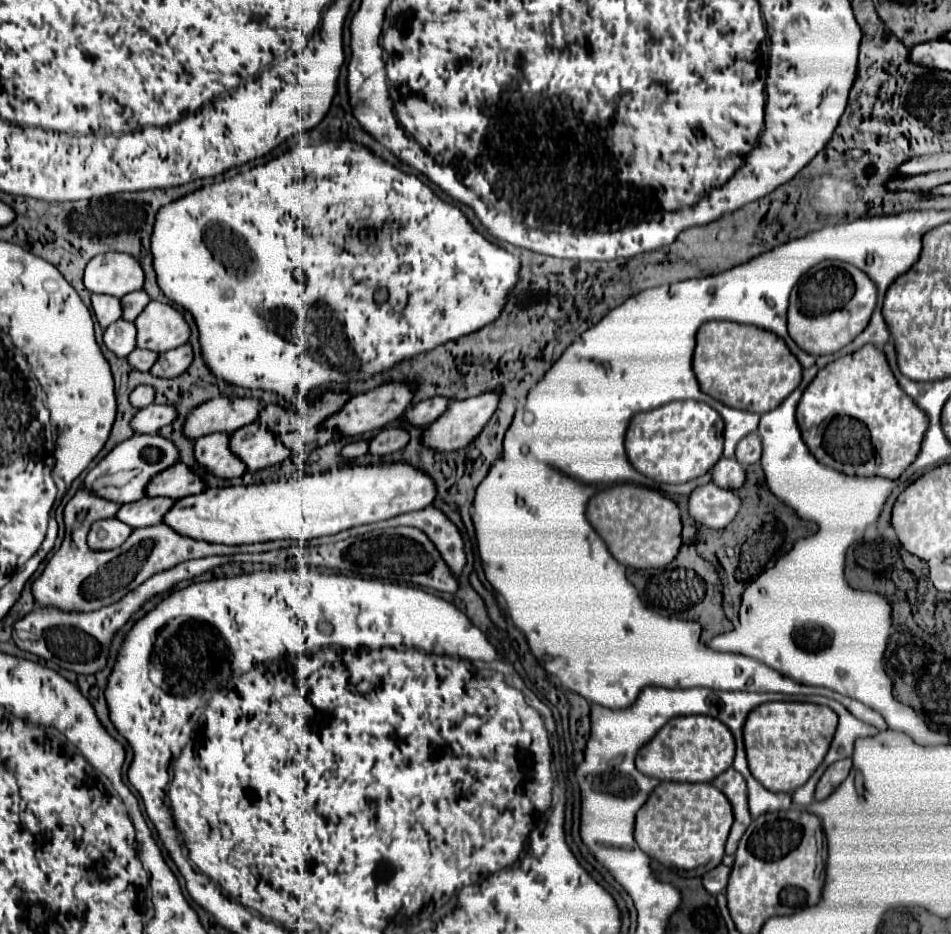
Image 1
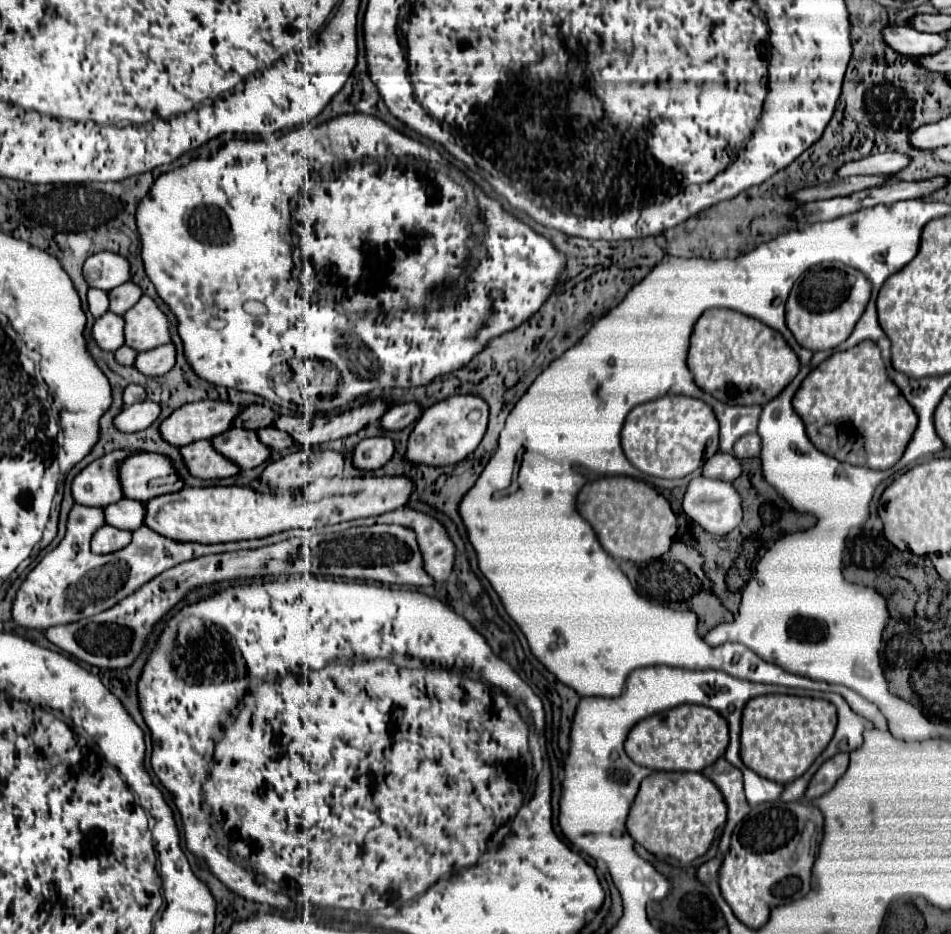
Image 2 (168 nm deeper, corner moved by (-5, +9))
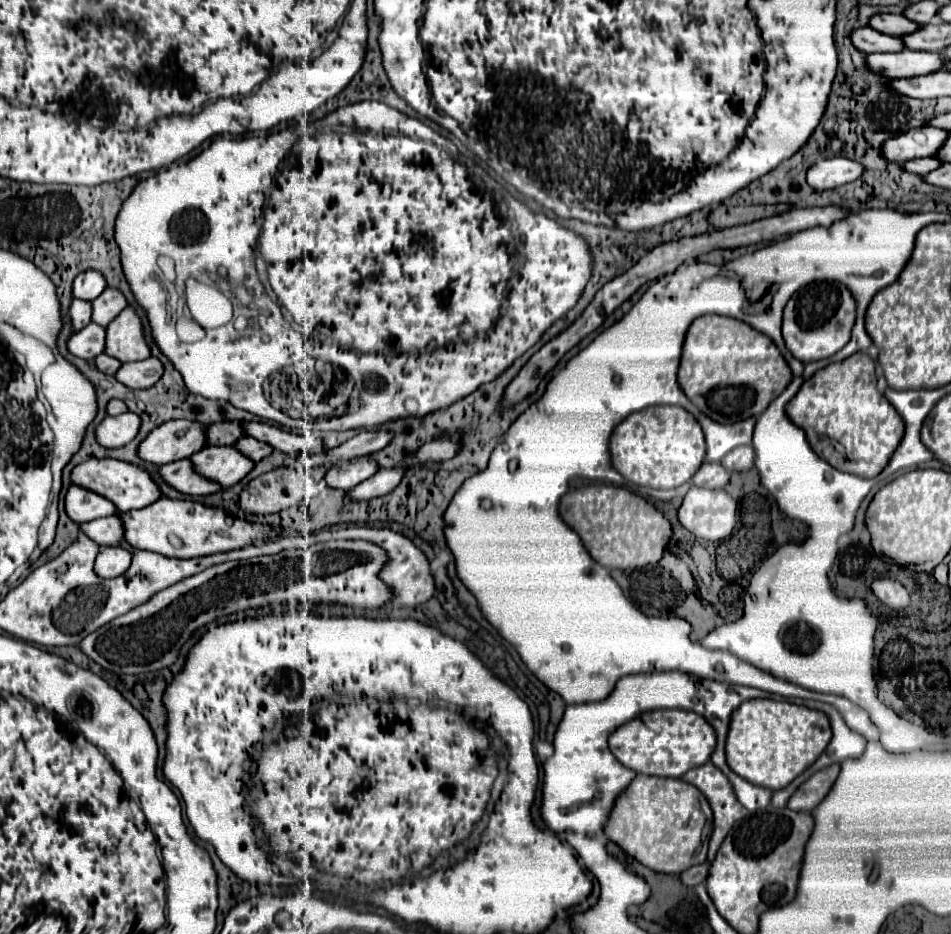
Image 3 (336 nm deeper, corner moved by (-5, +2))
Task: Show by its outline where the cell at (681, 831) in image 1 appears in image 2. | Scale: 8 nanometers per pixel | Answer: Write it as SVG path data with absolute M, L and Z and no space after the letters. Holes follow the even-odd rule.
M652 773L640 785L640 791L630 809L626 829L636 843L654 853L656 857L672 857L680 865L700 865L708 849L720 839L720 833L726 825L728 807L720 789L702 773Z

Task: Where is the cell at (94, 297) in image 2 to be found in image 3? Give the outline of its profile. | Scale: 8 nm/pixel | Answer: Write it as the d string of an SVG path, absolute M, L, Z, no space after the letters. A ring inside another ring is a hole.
M72 300L68 316L70 316L72 332L82 330L86 324L90 324L90 302L86 302L86 300Z

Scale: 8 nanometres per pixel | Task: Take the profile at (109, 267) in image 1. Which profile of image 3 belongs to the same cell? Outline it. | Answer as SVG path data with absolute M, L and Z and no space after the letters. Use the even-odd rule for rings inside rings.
M82 272L72 284L72 296L80 300L94 300L106 288L106 280L102 280L100 272Z

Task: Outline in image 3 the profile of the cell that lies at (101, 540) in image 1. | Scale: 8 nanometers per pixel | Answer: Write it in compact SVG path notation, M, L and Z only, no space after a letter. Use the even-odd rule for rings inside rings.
M114 546L100 548L96 556L94 572L98 572L98 576L102 576L104 580L118 578L130 568L130 558L132 558L130 552L124 548L114 548Z

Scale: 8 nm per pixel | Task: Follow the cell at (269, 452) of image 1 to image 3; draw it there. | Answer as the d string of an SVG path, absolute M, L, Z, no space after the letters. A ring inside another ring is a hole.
M234 446L202 448L200 452L190 456L190 462L200 476L218 482L222 488L238 484L254 468L254 462L246 456L240 456L240 452L234 450Z

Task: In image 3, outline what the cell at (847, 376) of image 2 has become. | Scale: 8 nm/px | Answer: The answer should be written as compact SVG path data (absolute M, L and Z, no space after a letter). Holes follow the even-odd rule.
M858 352L858 354L848 356L842 362L828 364L826 368L818 370L810 380L806 380L802 388L798 390L798 394L786 406L788 418L806 432L808 444L820 458L824 458L830 466L842 472L856 474L862 478L878 476L890 462L894 450L900 446L900 440L904 436L904 422L900 420L898 412L890 406L884 394L876 390L874 368L876 366L866 352Z

